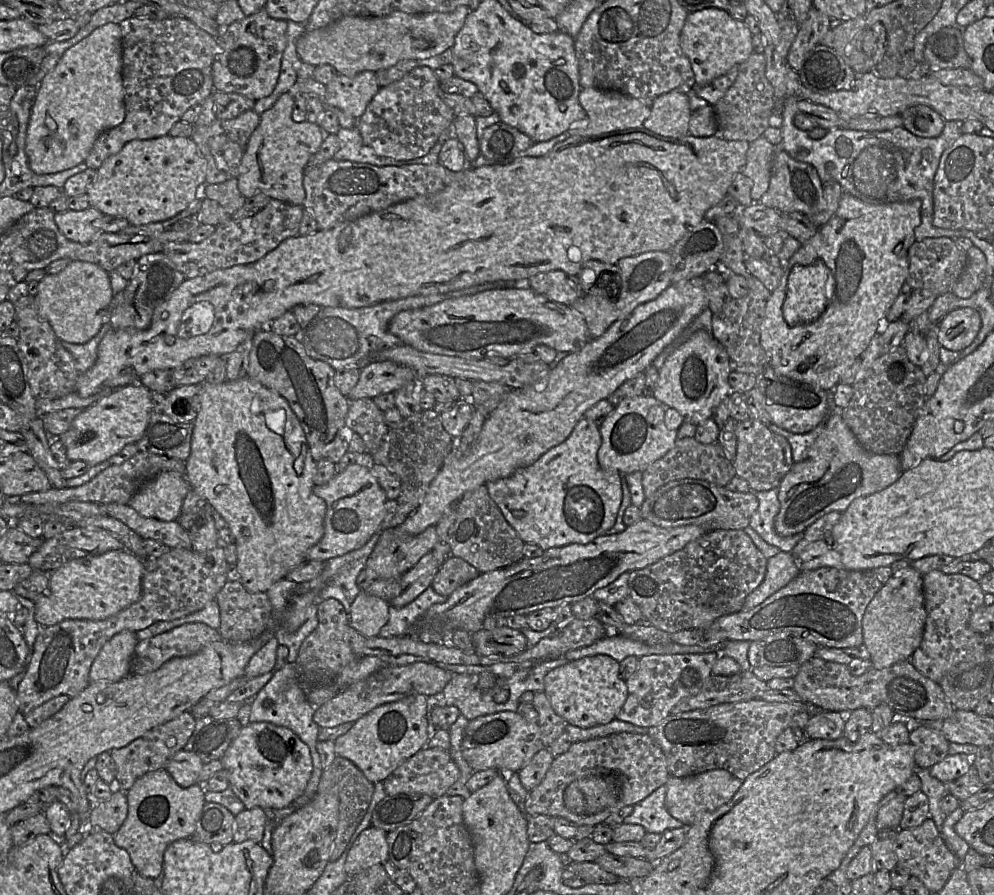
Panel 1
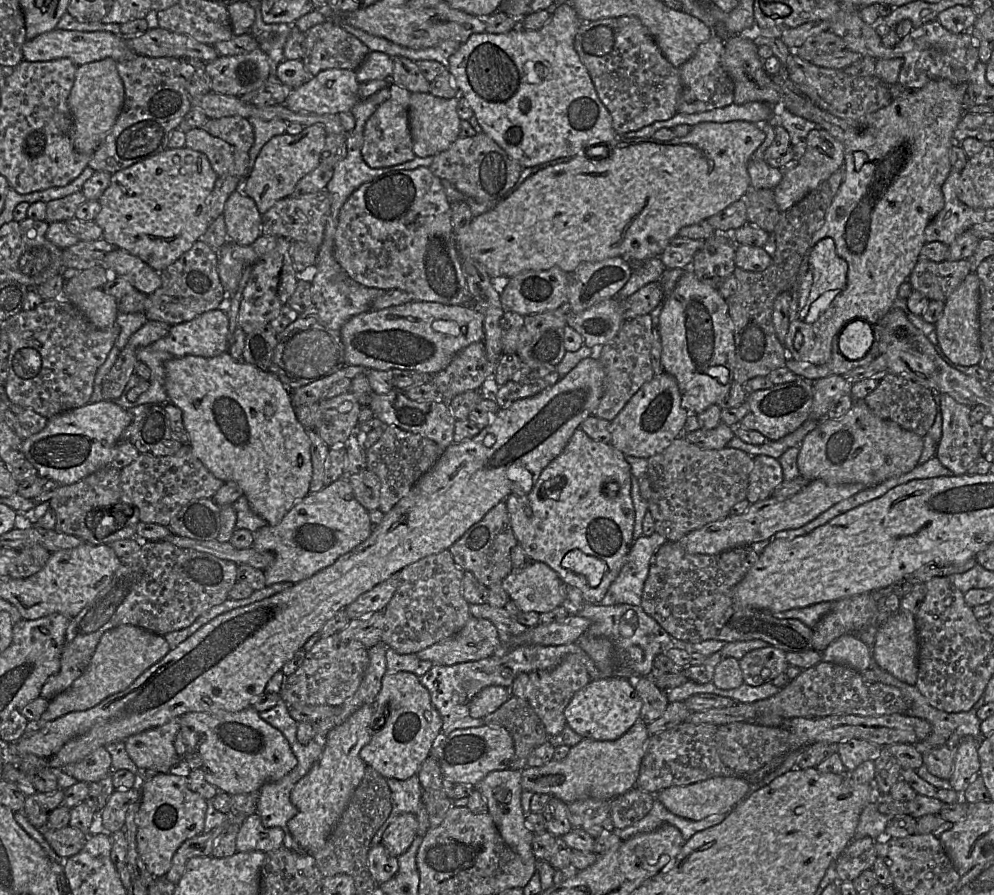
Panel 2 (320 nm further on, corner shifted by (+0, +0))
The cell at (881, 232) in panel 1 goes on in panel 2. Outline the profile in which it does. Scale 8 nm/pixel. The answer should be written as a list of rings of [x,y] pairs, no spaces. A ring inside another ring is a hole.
[[[752,33],[749,35],[730,35],[724,41],[724,51],[721,57],[721,64],[731,77],[734,84],[733,103],[742,105],[749,102],[763,102],[771,106],[782,105],[793,115],[802,117],[817,124],[843,145],[843,180],[832,200],[831,205],[826,211],[822,226],[813,234],[809,247],[801,261],[796,280],[790,291],[791,303],[789,308],[789,329],[783,342],[783,346],[789,359],[793,359],[798,362],[808,362],[813,365],[822,365],[830,360],[833,352],[834,341],[837,339],[839,333],[846,324],[857,319],[864,320],[871,325],[879,322],[890,311],[894,301],[899,298],[898,289],[900,285],[909,280],[909,276],[919,259],[921,249],[926,243],[924,231],[928,224],[944,207],[945,202],[942,186],[952,170],[949,159],[949,151],[955,143],[954,131],[965,113],[964,96],[967,93],[967,84],[955,85],[948,80],[932,80],[919,89],[902,90],[896,97],[893,98],[892,102],[888,106],[865,115],[858,120],[844,120],[820,109],[796,88],[779,86],[779,84],[775,83],[775,80],[766,73],[763,67],[763,61],[764,60],[761,60],[758,56],[757,46],[752,40]],[[855,152],[864,152],[866,154],[866,162],[859,171],[855,171],[854,167]]]

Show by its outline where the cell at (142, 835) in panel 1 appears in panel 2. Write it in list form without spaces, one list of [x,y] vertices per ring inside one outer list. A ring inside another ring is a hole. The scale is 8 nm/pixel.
[[[144,773],[139,777],[140,801],[135,817],[137,825],[137,850],[148,871],[154,877],[164,877],[170,870],[173,856],[182,843],[203,833],[207,802],[200,794],[189,789],[186,777],[170,773],[152,773],[144,780],[143,775]]]

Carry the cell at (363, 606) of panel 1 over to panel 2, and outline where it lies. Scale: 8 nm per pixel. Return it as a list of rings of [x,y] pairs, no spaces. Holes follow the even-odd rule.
[[[386,671],[381,690],[375,699],[374,732],[372,738],[359,752],[363,762],[374,768],[385,779],[406,780],[417,775],[423,762],[442,735],[442,718],[433,706],[429,691],[419,677],[410,672],[391,673]]]

